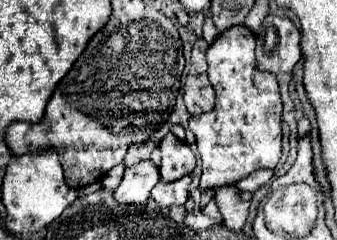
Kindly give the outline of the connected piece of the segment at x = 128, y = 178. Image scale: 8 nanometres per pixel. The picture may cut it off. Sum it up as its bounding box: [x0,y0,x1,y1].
[114,159,160,205]

